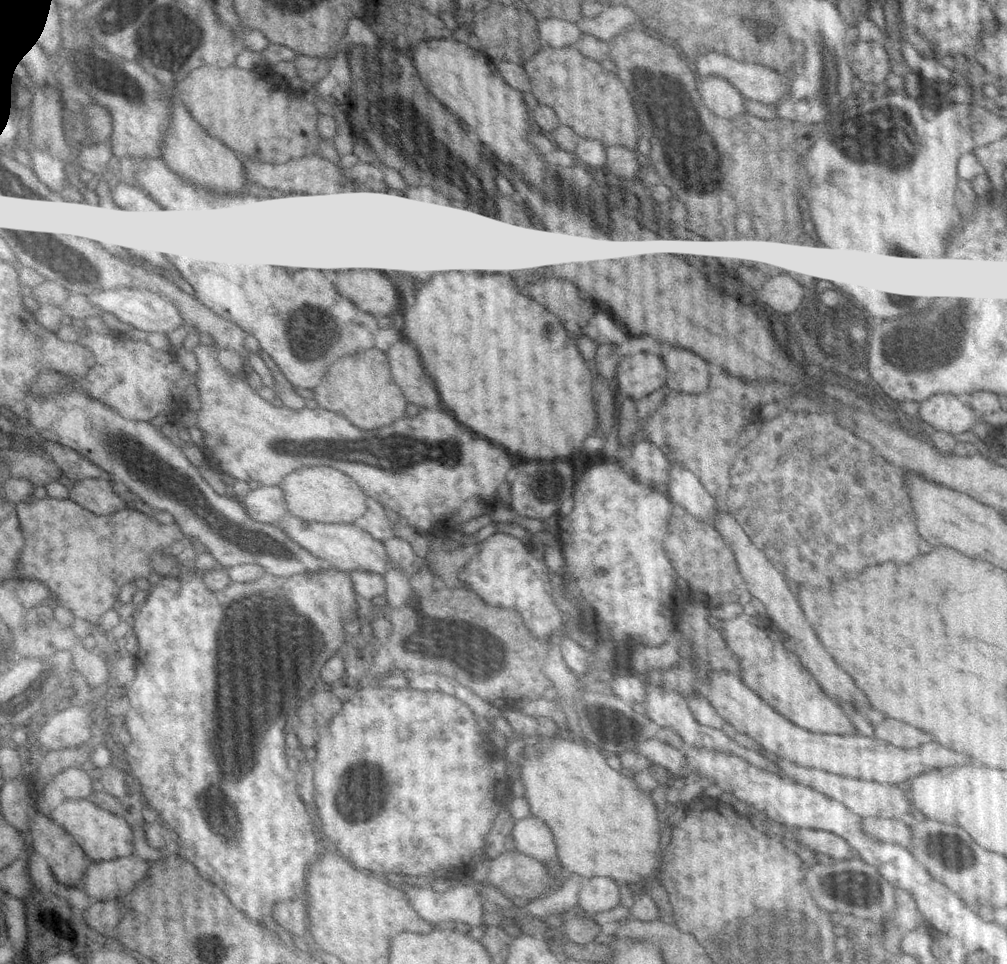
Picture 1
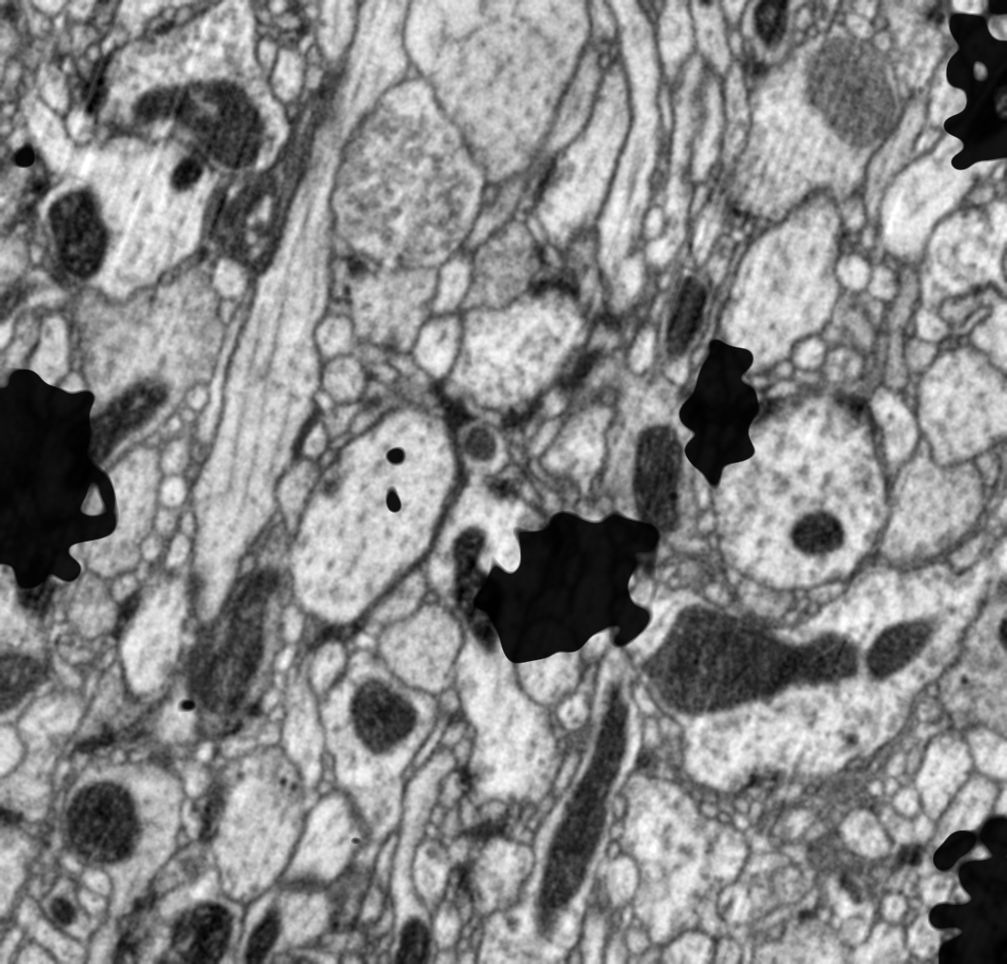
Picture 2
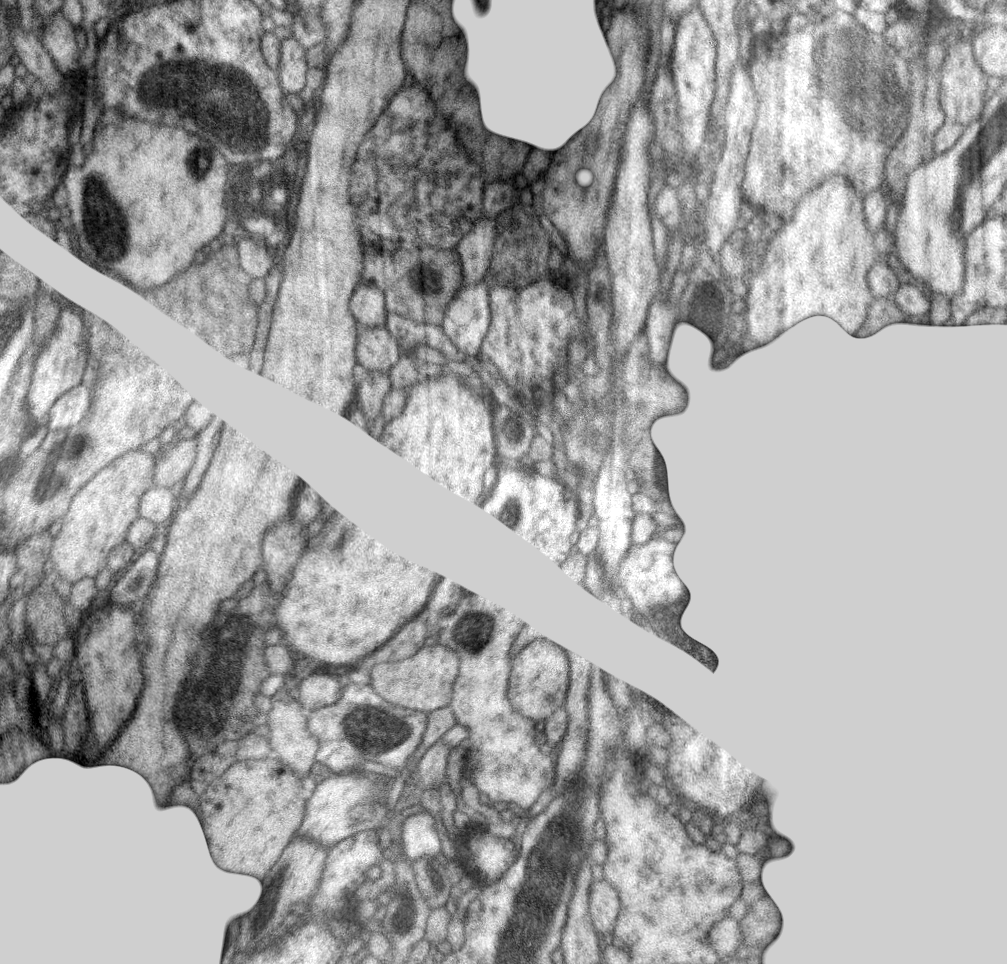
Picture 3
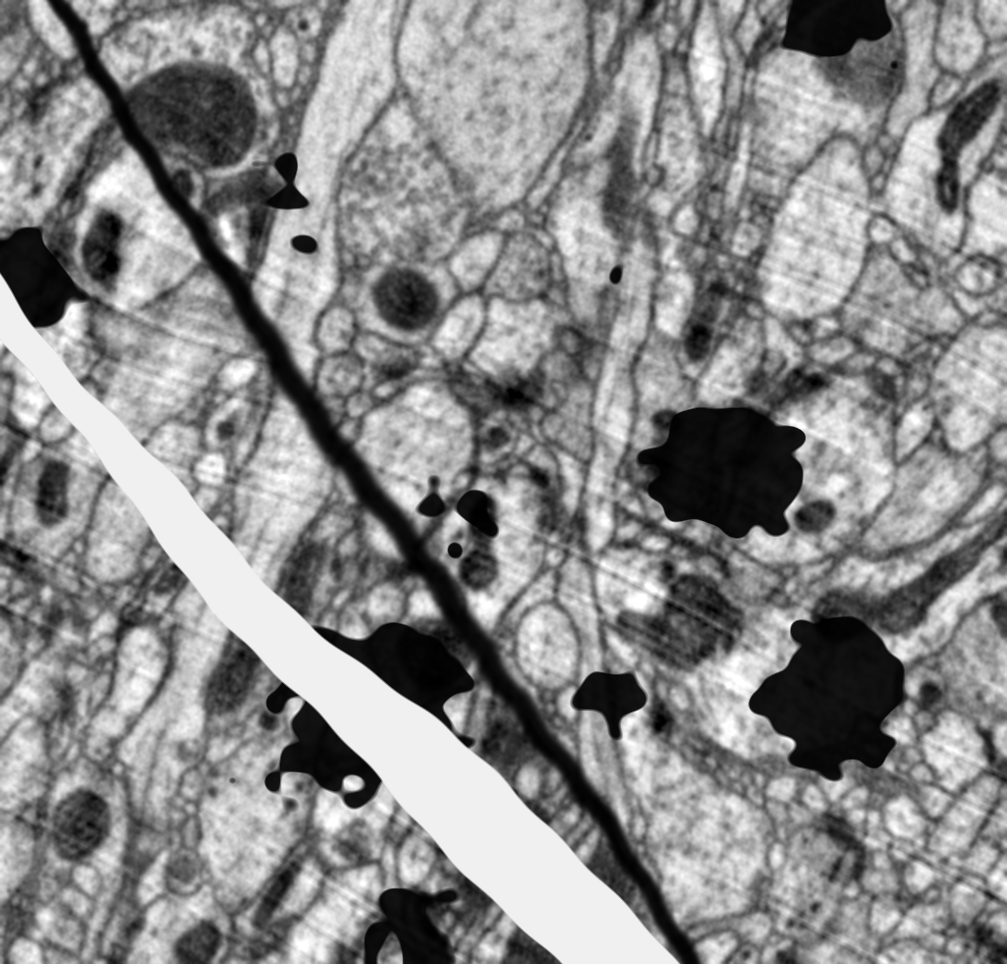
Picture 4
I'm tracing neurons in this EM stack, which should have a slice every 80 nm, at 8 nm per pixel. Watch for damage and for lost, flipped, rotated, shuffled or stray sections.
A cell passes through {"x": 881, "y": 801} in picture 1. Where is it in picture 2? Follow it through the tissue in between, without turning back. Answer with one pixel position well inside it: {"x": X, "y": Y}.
{"x": 675, "y": 28}

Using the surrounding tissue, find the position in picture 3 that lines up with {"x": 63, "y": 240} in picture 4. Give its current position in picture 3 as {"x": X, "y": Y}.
{"x": 67, "y": 229}

